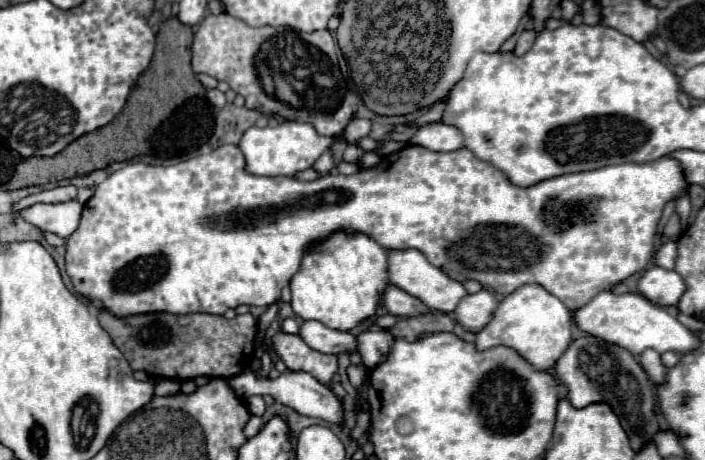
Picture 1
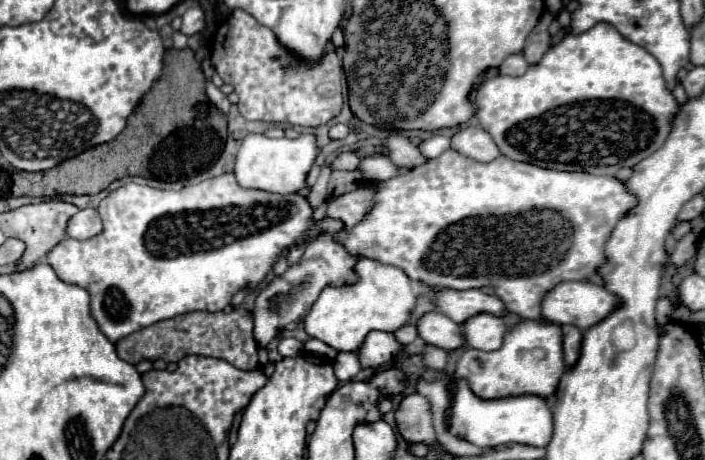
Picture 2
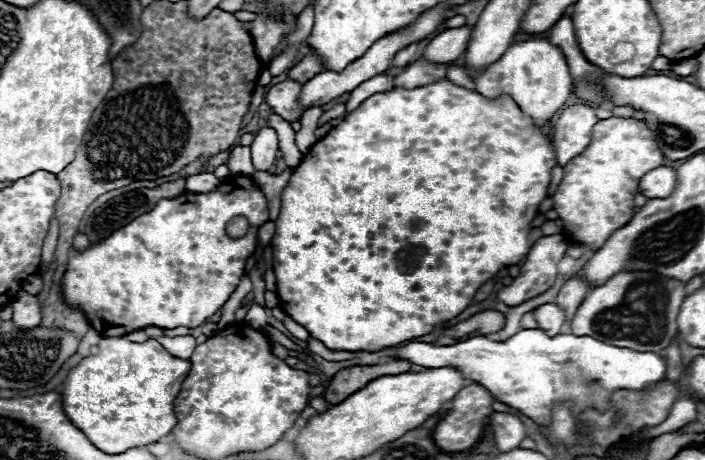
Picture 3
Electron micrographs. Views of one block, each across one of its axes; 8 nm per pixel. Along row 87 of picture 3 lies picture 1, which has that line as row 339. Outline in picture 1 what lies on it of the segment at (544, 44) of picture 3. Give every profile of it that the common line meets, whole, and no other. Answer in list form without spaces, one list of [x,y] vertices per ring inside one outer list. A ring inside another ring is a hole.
[[[530,284],[530,286],[522,286],[520,290],[508,294],[500,302],[492,322],[476,336],[474,346],[478,352],[484,352],[494,346],[514,348],[536,370],[546,372],[566,352],[570,342],[572,342],[570,310],[556,296],[546,292],[544,288]]]

